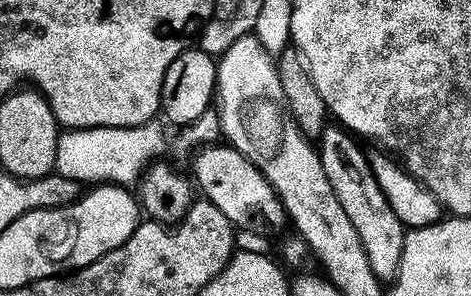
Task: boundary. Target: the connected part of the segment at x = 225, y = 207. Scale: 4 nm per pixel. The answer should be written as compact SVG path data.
M214 143L199 149L192 158L194 184L200 194L223 211L234 230L286 228L283 203L267 179L242 153L225 143Z

